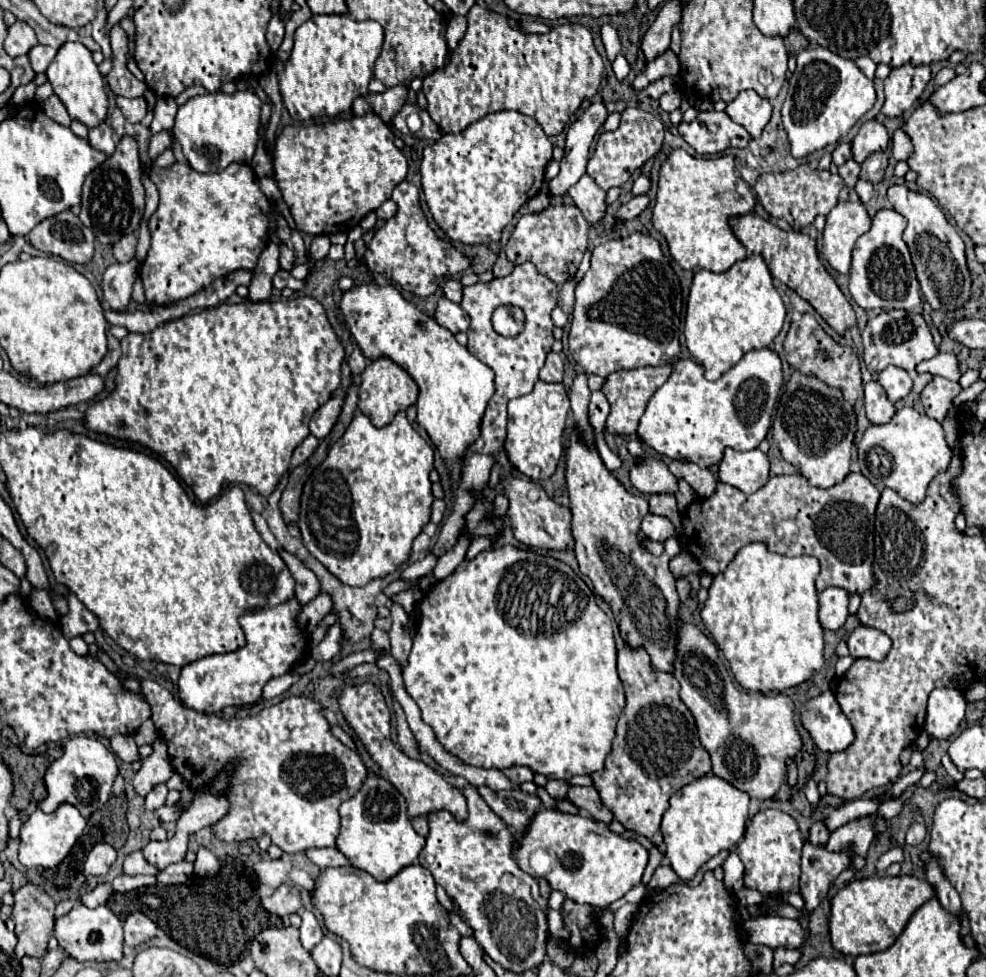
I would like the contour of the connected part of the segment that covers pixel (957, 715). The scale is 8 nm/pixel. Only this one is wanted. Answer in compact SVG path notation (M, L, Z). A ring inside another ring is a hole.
M944 687L934 689L928 697L924 731L934 739L948 739L960 727L966 711L966 699L962 691Z

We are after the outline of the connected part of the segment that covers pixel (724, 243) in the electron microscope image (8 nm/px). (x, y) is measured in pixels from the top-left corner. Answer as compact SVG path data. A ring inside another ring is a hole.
M672 149L658 173L652 225L666 239L672 259L682 269L708 269L722 273L746 257L746 249L734 237L728 217L746 215L752 213L752 209L754 193L750 185L734 173L734 157L722 155L716 159L698 159L684 149Z

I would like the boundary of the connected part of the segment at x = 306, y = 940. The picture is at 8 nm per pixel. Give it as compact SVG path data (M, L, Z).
M302 911L302 925L300 925L300 943L306 951L312 951L312 947L324 937L320 923L316 921L312 911Z

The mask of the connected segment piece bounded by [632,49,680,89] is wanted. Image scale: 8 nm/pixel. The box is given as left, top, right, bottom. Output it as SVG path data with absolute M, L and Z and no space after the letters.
M668 49L666 53L658 55L652 63L648 63L648 67L634 79L632 87L634 89L644 89L648 83L664 77L664 75L678 75L680 71L680 61L678 57Z

